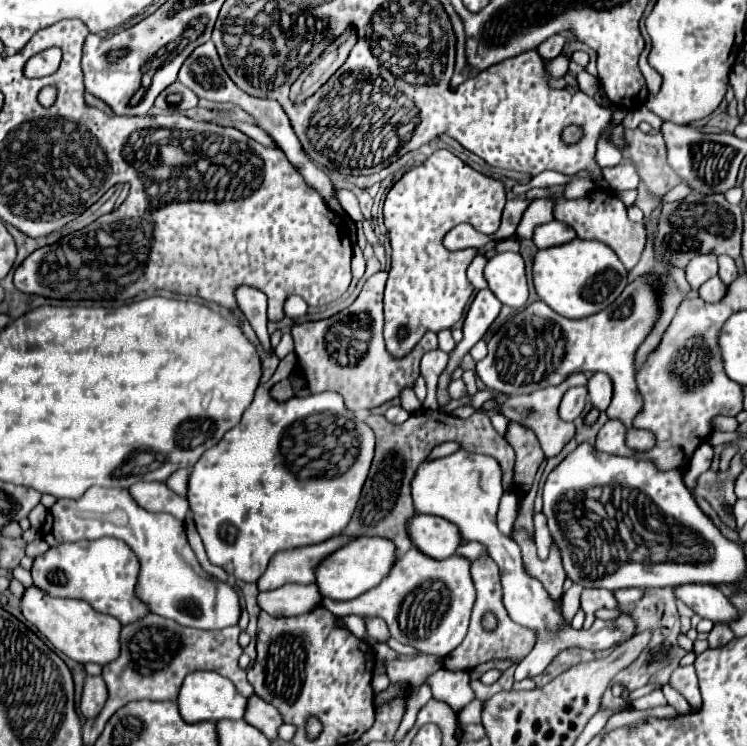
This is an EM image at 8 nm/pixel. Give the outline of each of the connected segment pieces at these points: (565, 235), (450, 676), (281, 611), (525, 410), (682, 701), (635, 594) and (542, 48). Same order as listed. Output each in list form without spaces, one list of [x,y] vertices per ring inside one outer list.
[[[549,221],[549,223],[543,223],[539,227],[535,227],[533,231],[533,243],[539,247],[539,249],[549,249],[549,247],[557,247],[557,245],[563,245],[571,239],[575,239],[575,231],[561,223],[561,221]]]
[[[439,669],[427,679],[427,683],[433,691],[433,697],[443,699],[447,705],[451,705],[455,713],[459,713],[469,701],[473,701],[473,691],[469,687],[467,671],[451,673],[451,671]]]
[[[283,585],[279,589],[259,593],[259,607],[261,611],[273,615],[273,617],[291,617],[291,615],[303,615],[317,607],[321,601],[317,585]]]
[[[573,373],[561,385],[539,389],[539,391],[529,393],[529,395],[511,395],[511,397],[507,397],[507,401],[503,405],[499,405],[499,413],[503,413],[509,421],[515,421],[515,423],[521,423],[521,425],[529,427],[537,435],[545,457],[547,459],[549,457],[555,457],[575,437],[575,423],[565,423],[559,417],[559,413],[557,413],[559,403],[561,403],[561,397],[565,395],[567,389],[571,389],[575,385],[585,385],[585,383],[587,383],[587,377],[583,373]]]
[[[669,683],[663,687],[663,695],[665,695],[667,703],[673,705],[681,715],[683,715],[683,713],[689,713],[689,703],[687,703],[687,699],[685,699],[679,691],[673,691],[673,689],[669,687]]]
[[[619,589],[615,591],[615,599],[619,601],[619,605],[631,605],[637,599],[641,599],[641,589]]]
[[[553,35],[553,37],[549,37],[545,43],[541,43],[537,47],[537,53],[543,59],[553,59],[563,51],[563,45],[565,45],[565,37],[563,35]]]

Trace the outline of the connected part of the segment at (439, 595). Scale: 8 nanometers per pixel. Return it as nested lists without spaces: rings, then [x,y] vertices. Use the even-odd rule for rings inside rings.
[[[413,547],[401,559],[395,561],[395,565],[391,567],[391,573],[375,589],[369,589],[367,593],[363,593],[363,595],[359,595],[357,599],[351,599],[351,601],[323,599],[321,605],[325,609],[329,609],[335,617],[345,617],[345,615],[353,615],[353,613],[359,615],[359,617],[369,617],[369,615],[383,617],[389,625],[391,637],[397,639],[399,643],[411,645],[419,653],[425,653],[425,655],[445,657],[463,641],[467,627],[469,627],[473,603],[475,603],[475,585],[473,585],[471,575],[469,575],[469,561],[467,559],[451,555],[447,559],[437,561],[437,559],[425,557],[421,551],[417,551]]]

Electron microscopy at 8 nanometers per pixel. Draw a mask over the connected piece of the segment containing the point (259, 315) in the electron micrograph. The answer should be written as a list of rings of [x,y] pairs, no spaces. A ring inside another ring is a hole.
[[[237,287],[235,289],[235,299],[237,299],[237,307],[241,309],[241,313],[251,323],[251,327],[257,333],[263,347],[271,349],[269,333],[267,333],[267,297],[259,289]]]

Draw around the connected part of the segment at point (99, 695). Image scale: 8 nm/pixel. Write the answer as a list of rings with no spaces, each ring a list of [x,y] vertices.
[[[85,677],[83,683],[83,695],[81,695],[81,703],[79,709],[83,713],[85,719],[91,719],[99,713],[99,709],[103,709],[107,701],[107,687],[103,677]]]

